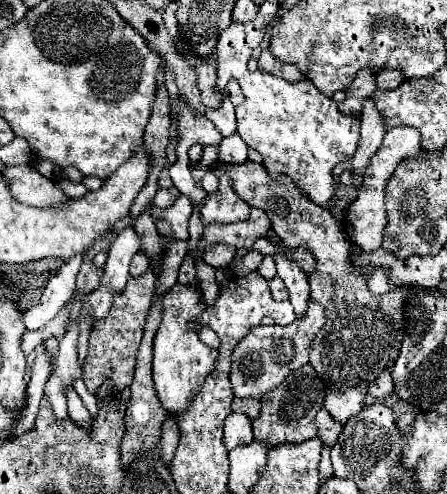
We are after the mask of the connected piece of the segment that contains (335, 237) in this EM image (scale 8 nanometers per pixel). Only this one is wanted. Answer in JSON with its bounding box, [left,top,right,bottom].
[213,161,425,421]

